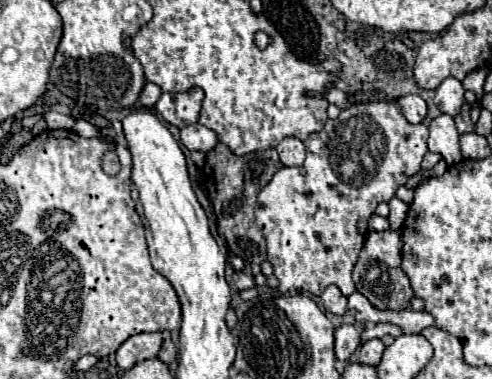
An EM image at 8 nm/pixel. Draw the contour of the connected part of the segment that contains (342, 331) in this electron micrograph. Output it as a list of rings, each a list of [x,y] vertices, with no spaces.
[[[342,324],[340,328],[336,328],[334,332],[334,352],[336,352],[336,358],[340,362],[346,362],[352,352],[358,348],[360,344],[360,334],[354,326],[350,324]]]

